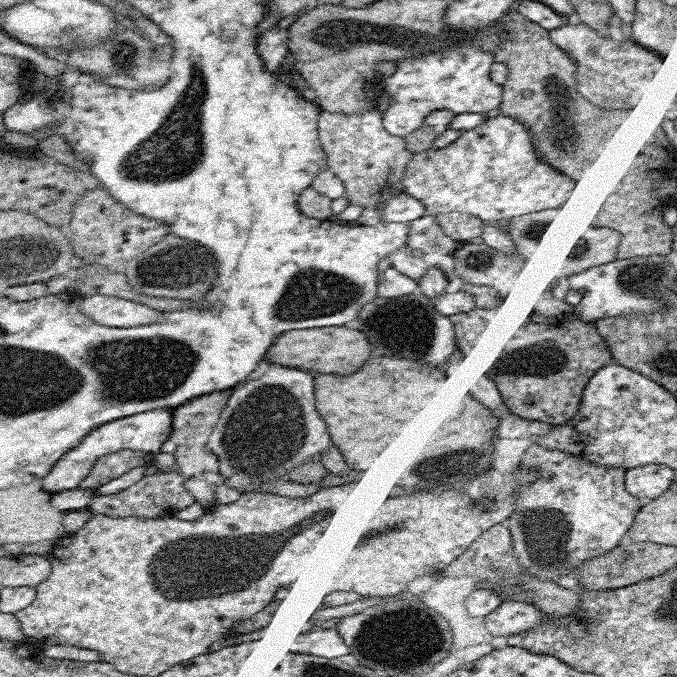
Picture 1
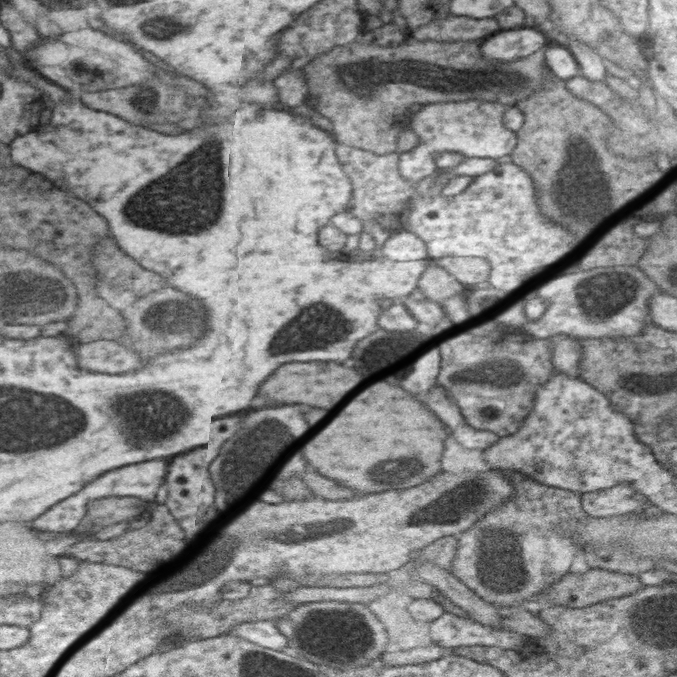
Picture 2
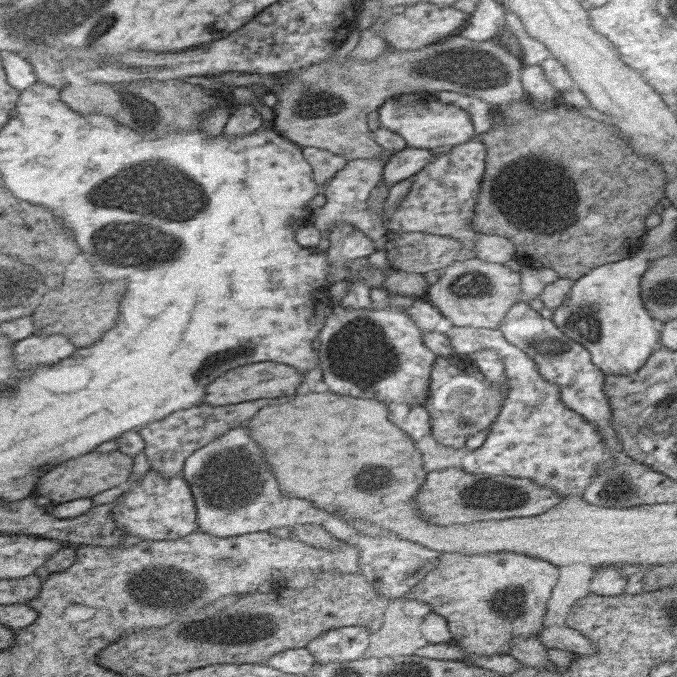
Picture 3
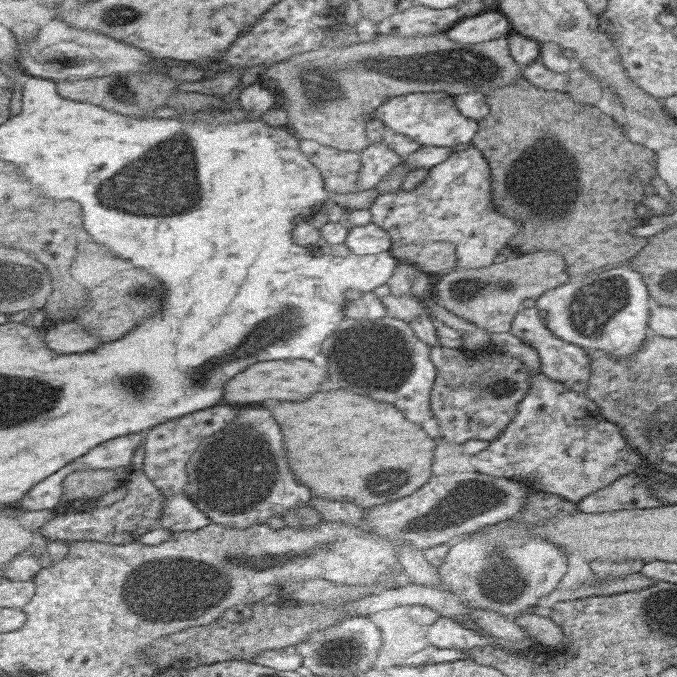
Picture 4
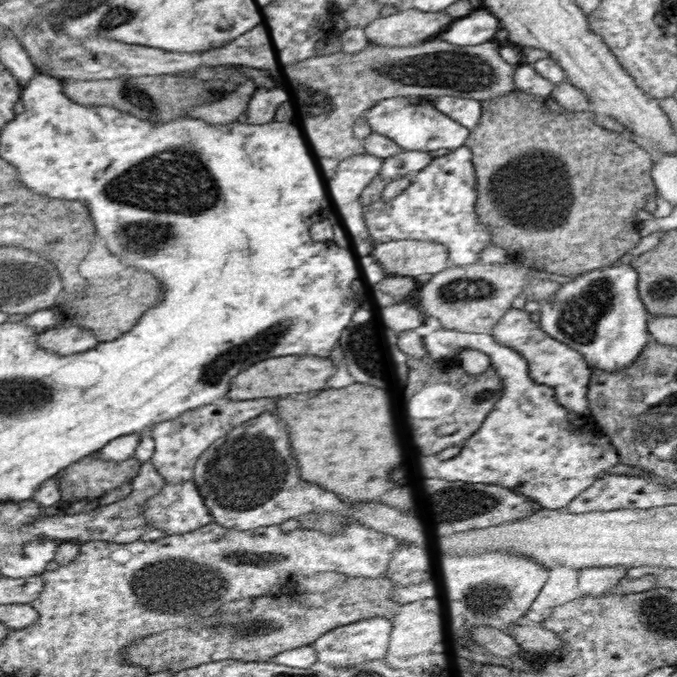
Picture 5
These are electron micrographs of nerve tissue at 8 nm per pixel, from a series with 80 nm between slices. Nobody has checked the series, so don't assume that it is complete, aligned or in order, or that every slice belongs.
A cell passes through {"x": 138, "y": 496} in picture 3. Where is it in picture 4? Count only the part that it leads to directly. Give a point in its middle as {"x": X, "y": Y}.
{"x": 180, "y": 514}

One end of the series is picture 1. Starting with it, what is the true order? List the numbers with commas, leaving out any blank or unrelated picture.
1, 2, 4, 5, 3

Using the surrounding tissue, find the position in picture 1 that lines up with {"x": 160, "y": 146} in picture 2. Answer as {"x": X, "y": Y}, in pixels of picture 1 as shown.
{"x": 144, "y": 103}

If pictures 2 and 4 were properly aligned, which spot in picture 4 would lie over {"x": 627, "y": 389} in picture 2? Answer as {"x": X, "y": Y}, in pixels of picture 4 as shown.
{"x": 624, "y": 393}

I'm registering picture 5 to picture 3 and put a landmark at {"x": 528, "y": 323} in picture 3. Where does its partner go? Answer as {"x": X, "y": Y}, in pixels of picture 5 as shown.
{"x": 517, "y": 326}

